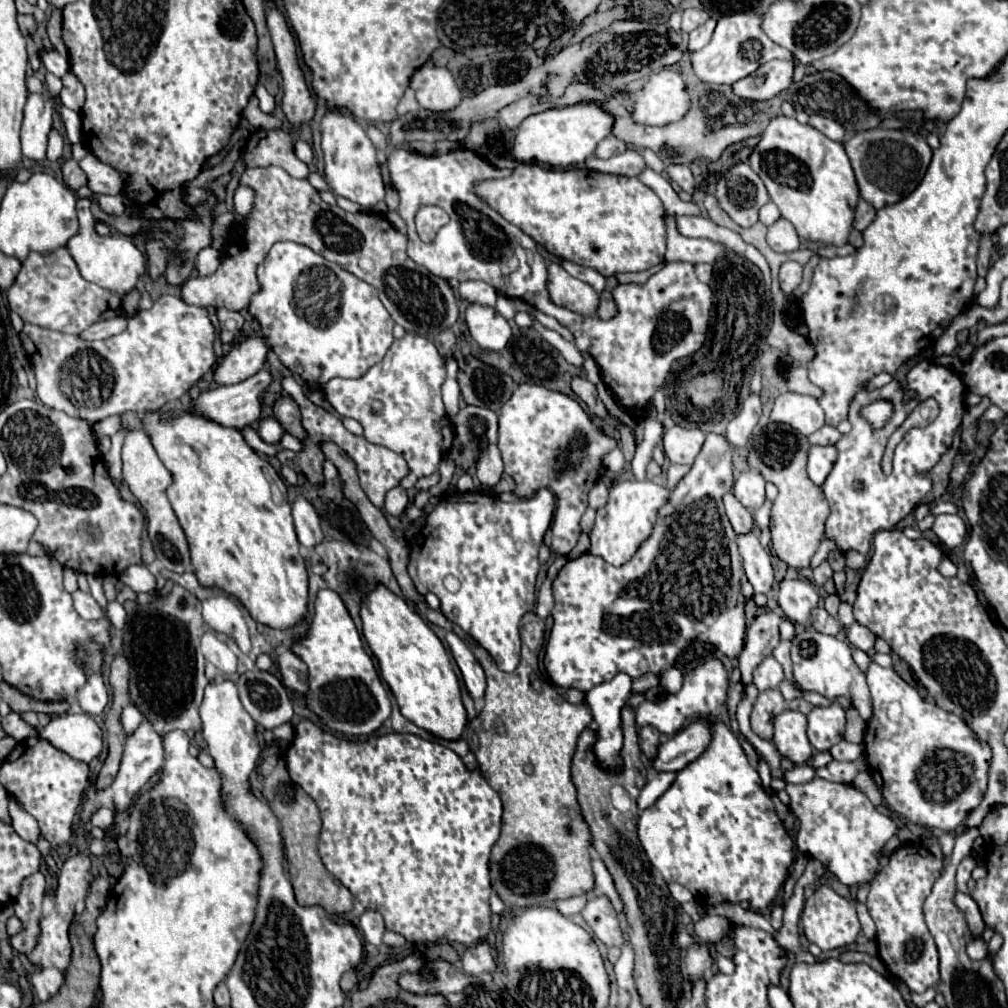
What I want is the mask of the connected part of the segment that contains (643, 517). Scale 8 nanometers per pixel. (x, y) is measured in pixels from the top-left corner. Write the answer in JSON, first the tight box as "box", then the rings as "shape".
{"box":[589,481,669,565],"shape":[[[617,481],[609,489],[609,501],[605,507],[597,509],[597,521],[589,533],[591,549],[589,553],[603,557],[611,565],[627,563],[639,545],[649,539],[653,525],[657,521],[659,509],[669,501],[669,489],[653,481]]]}

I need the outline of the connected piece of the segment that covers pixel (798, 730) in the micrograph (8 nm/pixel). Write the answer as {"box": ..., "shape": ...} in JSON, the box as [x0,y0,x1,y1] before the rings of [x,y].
{"box":[775,711,813,765],"shape":[[[783,711],[775,719],[775,747],[795,765],[805,765],[813,757],[813,747],[807,739],[807,717],[801,711]]]}

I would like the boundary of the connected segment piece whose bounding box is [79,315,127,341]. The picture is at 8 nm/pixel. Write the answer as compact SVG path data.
M119 315L119 317L113 317L113 319L105 319L105 321L93 323L93 325L87 327L85 331L81 331L79 337L85 339L85 341L107 339L107 337L113 337L113 335L125 331L125 327L127 327L127 319L125 319L123 315Z

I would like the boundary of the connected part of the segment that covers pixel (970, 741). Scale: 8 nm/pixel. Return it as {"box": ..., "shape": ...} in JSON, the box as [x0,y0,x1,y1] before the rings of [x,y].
{"box":[863,663,991,833],"shape":[[[871,663],[867,669],[867,683],[873,699],[873,717],[867,723],[867,741],[863,743],[863,747],[869,773],[879,785],[885,803],[915,825],[925,825],[947,833],[955,831],[965,821],[965,817],[975,807],[979,807],[987,791],[991,747],[985,741],[977,739],[977,735],[973,735],[963,719],[957,719],[957,715],[947,713],[935,703],[921,699],[921,695],[893,669],[883,669]]]}

